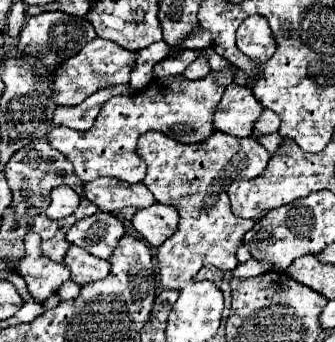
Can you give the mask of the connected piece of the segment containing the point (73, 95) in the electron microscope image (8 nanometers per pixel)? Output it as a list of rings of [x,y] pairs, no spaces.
[[[96,37],[94,41],[86,43],[86,47],[78,55],[70,57],[68,61],[64,61],[62,67],[58,67],[56,75],[60,77],[56,77],[52,83],[52,101],[56,101],[58,105],[78,105],[98,89],[128,83],[134,67],[134,59],[136,59],[136,53],[124,51],[116,43]]]

